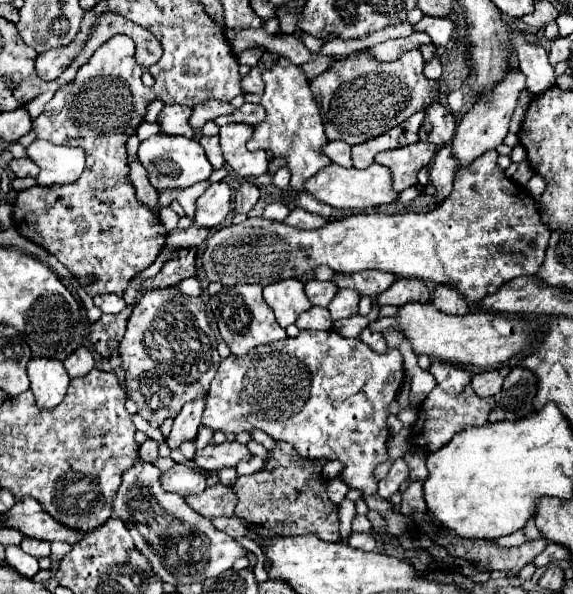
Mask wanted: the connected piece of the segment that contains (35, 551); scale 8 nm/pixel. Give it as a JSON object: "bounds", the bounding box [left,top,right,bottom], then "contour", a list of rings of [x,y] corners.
{"bounds":[20,537,50,559],"contour":[[[24,537],[24,541],[20,543],[24,553],[30,553],[32,557],[40,559],[40,557],[50,557],[50,543],[48,541],[40,541],[40,539],[32,539],[32,537]]]}

